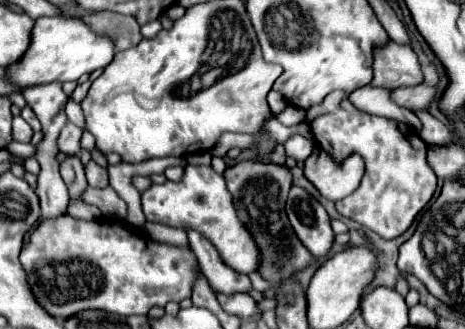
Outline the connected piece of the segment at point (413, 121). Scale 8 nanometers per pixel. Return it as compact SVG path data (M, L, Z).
M367 84L367 86L361 86L355 92L351 92L349 100L353 100L355 106L363 112L379 114L379 116L387 116L387 118L405 122L407 126L413 126L415 130L419 130L419 126L421 126L419 118L411 110L405 110L405 108L397 106L391 100L389 90L385 90L385 88L373 88L373 86Z

